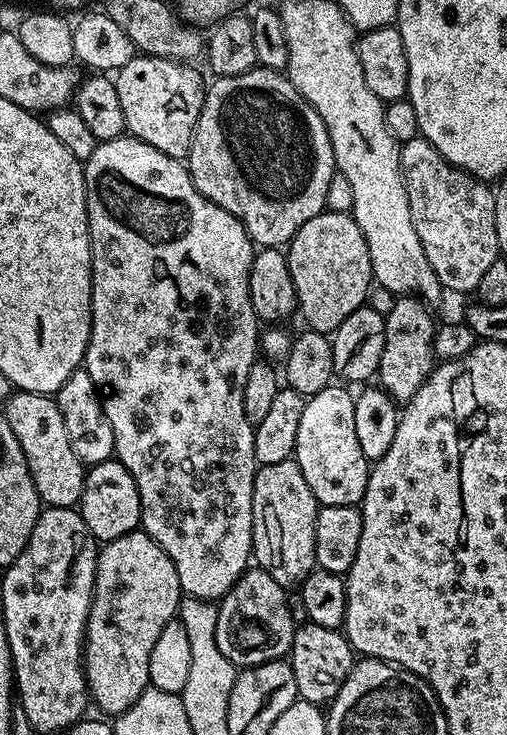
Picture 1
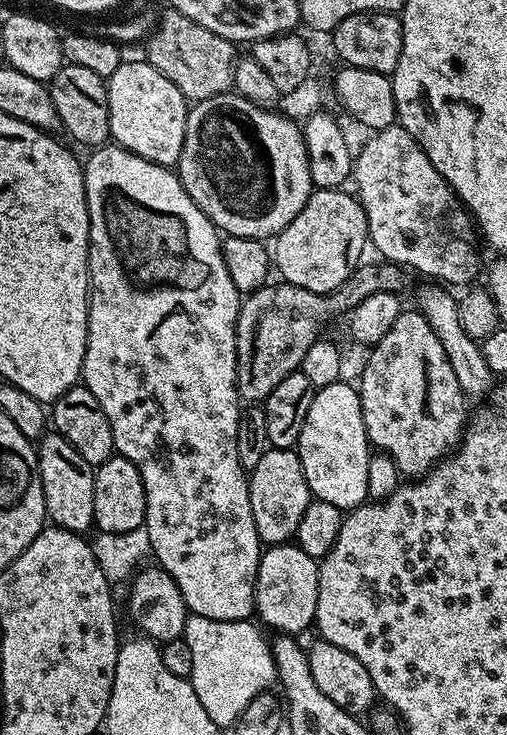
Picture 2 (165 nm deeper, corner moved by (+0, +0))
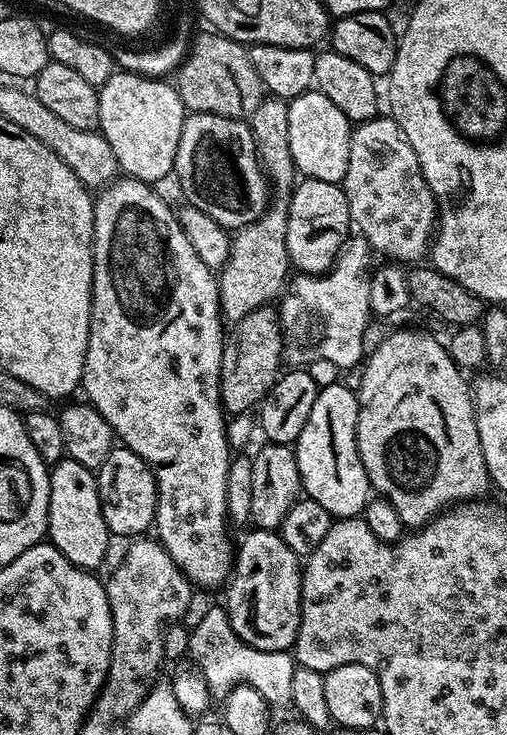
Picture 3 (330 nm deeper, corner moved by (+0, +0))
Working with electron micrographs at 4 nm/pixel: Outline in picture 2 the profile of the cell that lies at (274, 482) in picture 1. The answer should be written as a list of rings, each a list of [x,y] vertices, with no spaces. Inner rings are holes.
[[[269,447],[268,452],[258,458],[258,466],[250,469],[248,493],[250,494],[250,510],[254,510],[254,526],[258,530],[261,541],[268,546],[289,543],[295,537],[298,526],[302,522],[302,514],[306,514],[310,503],[308,483],[306,474],[302,470],[299,451]]]

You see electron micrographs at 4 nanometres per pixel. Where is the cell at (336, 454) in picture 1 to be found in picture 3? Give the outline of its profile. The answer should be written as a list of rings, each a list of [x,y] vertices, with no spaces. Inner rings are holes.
[[[344,382],[319,389],[314,410],[310,410],[310,418],[306,418],[306,426],[302,426],[302,435],[294,445],[300,483],[307,499],[318,502],[334,518],[359,517],[370,499],[368,475],[356,449],[359,409],[357,393],[353,389],[351,392]]]

